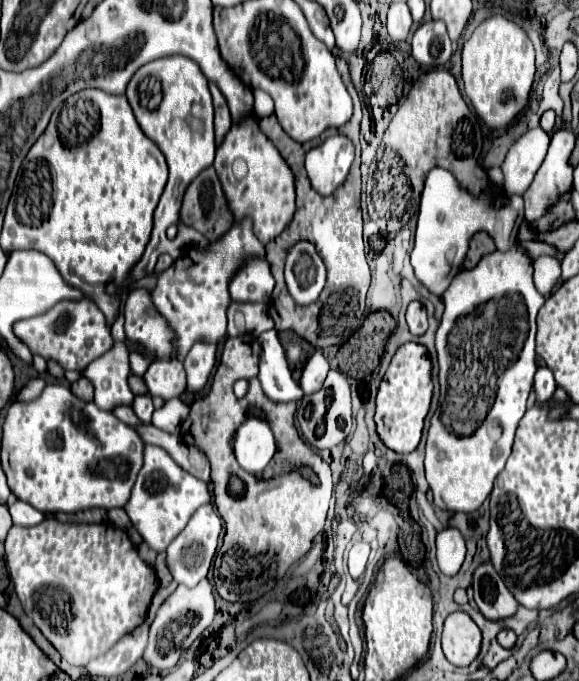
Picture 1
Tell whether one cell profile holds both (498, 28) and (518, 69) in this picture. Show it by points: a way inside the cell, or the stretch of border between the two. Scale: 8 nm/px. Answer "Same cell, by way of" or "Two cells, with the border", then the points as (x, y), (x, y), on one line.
Same cell, by way of (505, 53)

